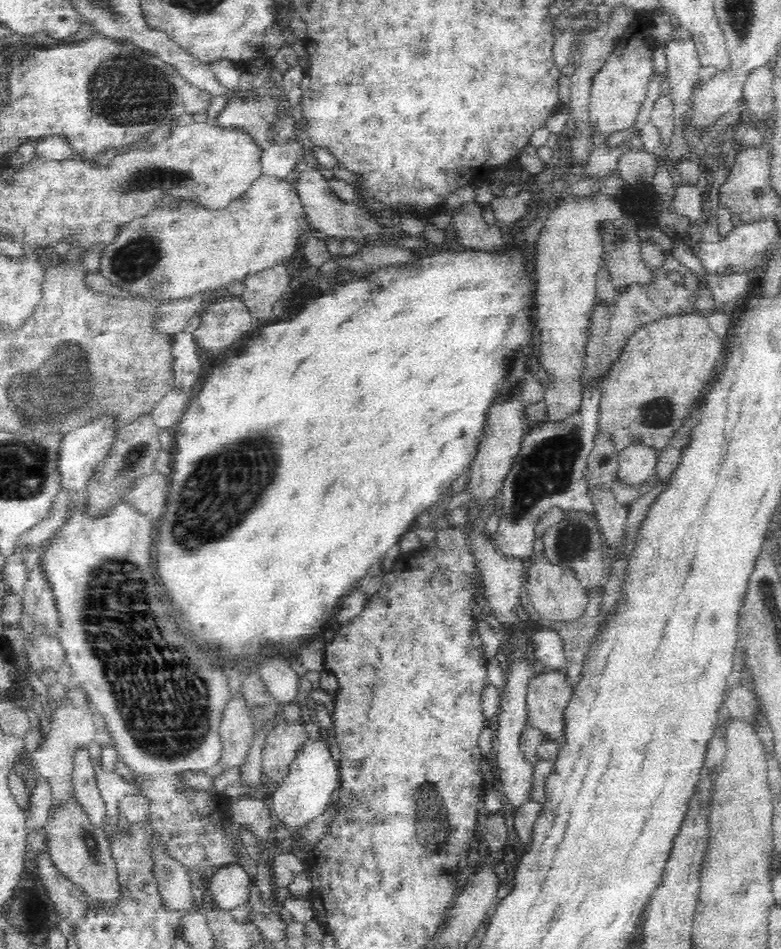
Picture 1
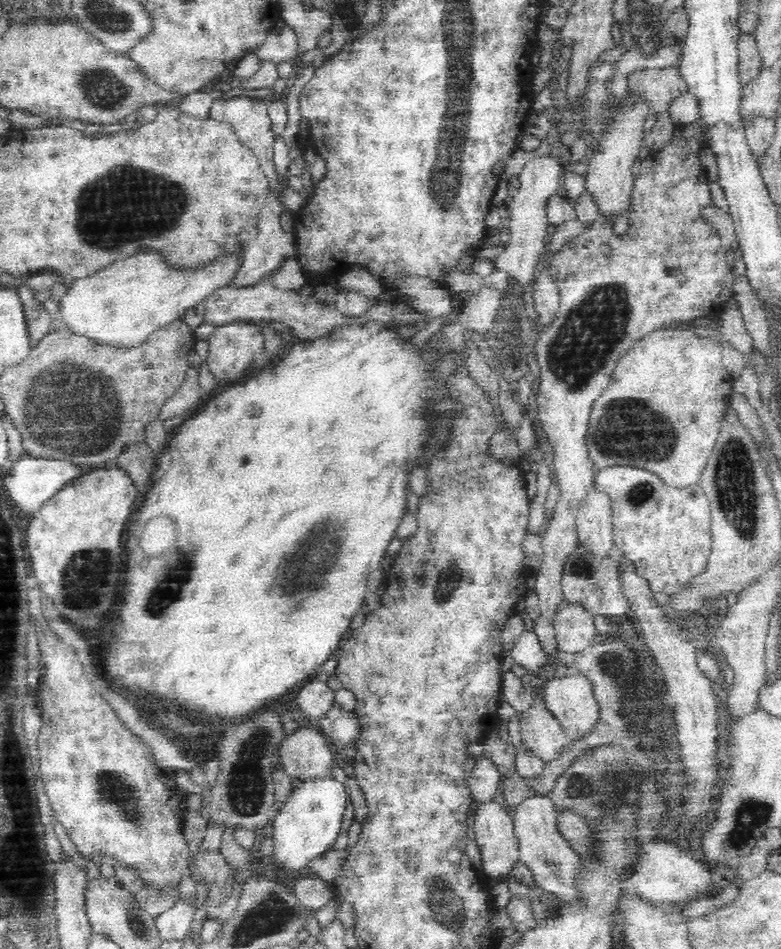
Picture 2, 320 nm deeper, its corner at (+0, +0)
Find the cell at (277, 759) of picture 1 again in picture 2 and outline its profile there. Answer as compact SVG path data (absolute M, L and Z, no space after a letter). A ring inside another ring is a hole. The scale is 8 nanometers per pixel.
M315 725L300 726L281 743L278 762L295 779L332 775L334 756L329 741Z

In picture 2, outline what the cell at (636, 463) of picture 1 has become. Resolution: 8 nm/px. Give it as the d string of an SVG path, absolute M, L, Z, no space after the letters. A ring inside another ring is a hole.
M612 465L595 474L594 486L610 495L613 542L636 563L636 571L648 581L654 593L673 595L700 574L711 549L710 503L699 484L682 488L665 484L657 474L632 465Z

